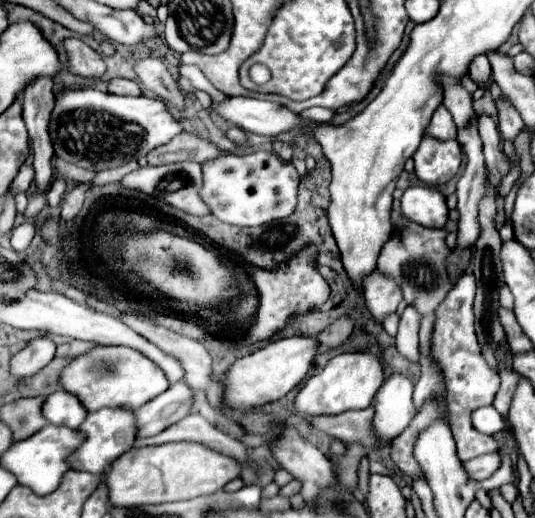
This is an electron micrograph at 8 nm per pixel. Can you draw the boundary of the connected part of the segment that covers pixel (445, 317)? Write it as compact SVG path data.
M464 273L456 281L456 285L448 293L448 297L440 303L440 307L436 311L434 333L432 333L432 345L434 345L432 359L440 367L444 379L446 379L446 391L448 391L446 413L450 417L450 425L452 425L452 433L454 433L454 439L456 439L458 457L462 461L468 461L472 457L496 451L494 439L490 435L478 433L470 425L472 409L490 405L492 397L496 395L496 389L500 385L500 377L496 373L492 373L492 369L488 369L488 365L486 365L486 361L484 361L484 357L480 353L480 345L476 341L474 311L472 311L474 293L476 293L474 275L472 273Z

